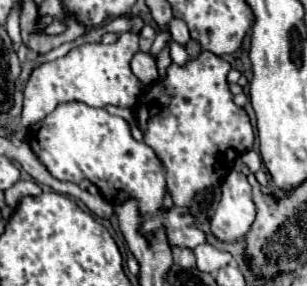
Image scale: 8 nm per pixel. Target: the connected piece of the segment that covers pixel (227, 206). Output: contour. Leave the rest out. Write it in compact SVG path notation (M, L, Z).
M231 170L221 184L221 201L211 217L211 231L221 241L243 237L255 221L257 209L251 199L251 185L243 173Z

